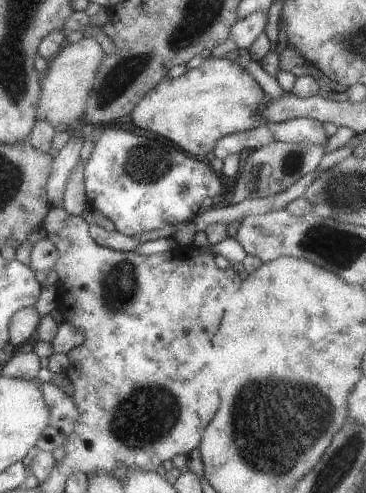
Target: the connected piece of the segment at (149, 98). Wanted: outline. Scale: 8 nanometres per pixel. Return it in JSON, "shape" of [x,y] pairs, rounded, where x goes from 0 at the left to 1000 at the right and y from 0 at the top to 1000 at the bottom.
{"shape":[[[615,118],[555,120],[536,138],[481,158],[445,156],[363,215],[358,249],[462,282],[495,306],[549,318],[620,272],[697,262],[724,191],[650,128]]]}

